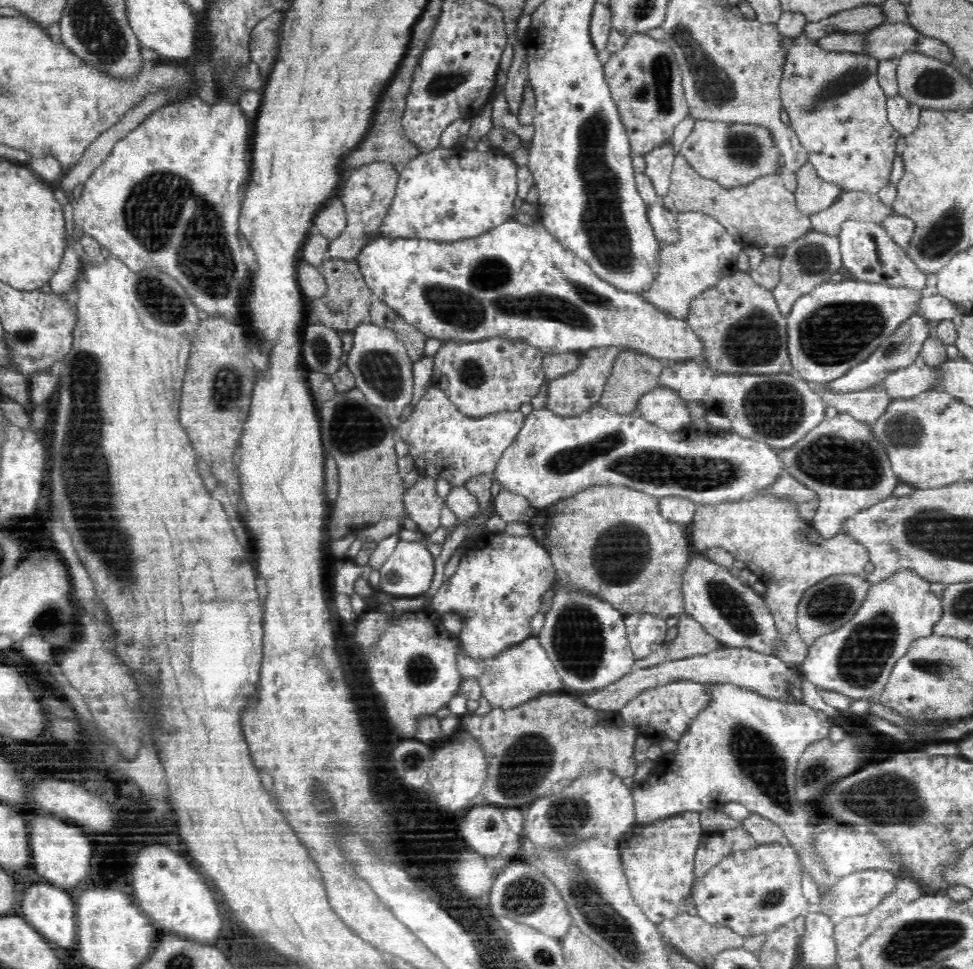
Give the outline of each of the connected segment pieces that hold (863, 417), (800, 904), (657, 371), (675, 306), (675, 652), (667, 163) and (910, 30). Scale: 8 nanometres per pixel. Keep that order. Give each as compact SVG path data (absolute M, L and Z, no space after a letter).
M827 383L813 384L820 396L826 397L829 406L834 406L839 413L848 413L854 419L865 424L874 424L875 420L886 413L893 398L880 389L860 390L849 394L835 394L827 388Z
M780 843L760 844L748 850L736 851L722 857L691 888L697 915L710 925L730 927L743 937L772 933L783 925L792 924L810 903L802 893L802 874L796 852Z
M623 353L616 356L598 404L618 414L636 416L638 399L656 388L663 368L660 359L650 355Z
M699 211L678 213L677 232L679 237L676 242L660 243L655 256L659 269L655 278L652 278L651 285L640 297L660 313L686 321L694 298L738 270L738 256L745 246L728 233L716 218Z
M684 614L679 617L678 634L669 644L663 643L656 653L646 658L635 660L631 666L632 671L642 668L658 666L672 659L682 659L696 655L705 655L722 646L713 636L710 636L704 627L690 615Z
M668 142L643 155L644 163L646 163L644 173L651 178L656 193L660 198L668 194L672 164L675 162L676 154L677 152Z
M908 22L887 23L864 33L862 53L883 61L896 59L923 37Z

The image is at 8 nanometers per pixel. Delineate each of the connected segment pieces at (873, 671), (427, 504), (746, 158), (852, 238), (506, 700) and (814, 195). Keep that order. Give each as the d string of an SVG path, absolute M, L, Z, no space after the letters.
M899 570L887 579L873 584L854 613L852 620L843 624L838 630L816 638L808 647L807 656L801 664L803 676L813 686L820 689L835 691L848 696L850 700L872 700L878 698L884 690L894 664L911 650L912 644L918 638L933 634L934 624L942 618L942 594L946 584L928 581L920 577L914 570Z
M418 478L403 494L405 512L417 524L423 534L433 533L441 526L441 510L446 498L438 496L436 480Z
M696 120L679 151L702 178L713 179L723 187L747 185L757 178L778 173L782 155L767 128L754 125L728 125L725 122Z
M847 221L840 224L838 234L842 264L858 281L884 283L896 288L909 288L930 293L933 283L931 277L920 272L913 264L905 249L891 241L881 222Z
M538 636L524 639L520 644L508 646L494 658L474 660L460 646L460 655L456 660L462 678L476 678L482 689L482 696L488 700L492 708L511 710L516 706L532 702L545 695L576 694L572 688L562 682L548 653L545 652Z
M809 162L796 173L796 179L798 179L798 186L795 186L794 190L796 204L800 212L808 217L826 210L842 194L843 188L840 185L820 178L814 165Z

